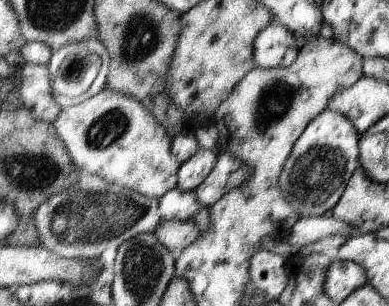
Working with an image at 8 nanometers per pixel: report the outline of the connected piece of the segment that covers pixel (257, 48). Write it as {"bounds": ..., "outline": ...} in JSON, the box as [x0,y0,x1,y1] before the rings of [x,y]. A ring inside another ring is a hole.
{"bounds":[254,21,301,68],"outline":[[[277,21],[264,27],[254,39],[254,61],[257,68],[286,68],[296,61],[301,45],[286,27]]]}

